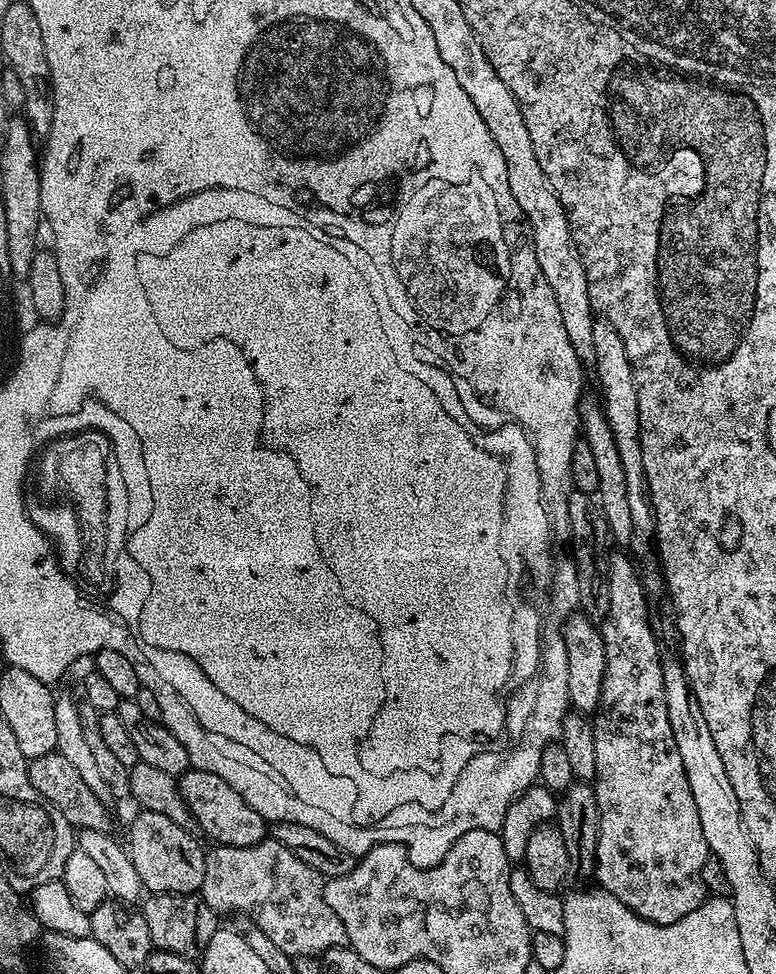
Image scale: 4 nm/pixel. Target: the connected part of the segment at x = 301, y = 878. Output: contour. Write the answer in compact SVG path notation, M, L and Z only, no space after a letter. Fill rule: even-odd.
M265 838L260 844L252 846L212 846L206 853L205 878L198 895L217 914L241 912L242 915L249 916L254 927L262 930L262 934L266 934L266 938L270 938L274 946L279 946L290 957L310 955L320 958L332 948L343 948L347 945L346 926L342 926L338 914L334 914L334 910L326 906L325 877L318 870L306 866L306 862L294 858L294 854L286 850L286 846L271 838Z

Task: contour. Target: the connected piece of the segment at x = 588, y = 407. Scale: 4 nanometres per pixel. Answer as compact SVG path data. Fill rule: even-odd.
M591 390L580 393L578 402L580 415L579 431L582 440L590 446L594 454L595 468L598 470L598 488L595 495L598 497L598 507L608 523L608 535L620 546L631 545L634 534L634 517L630 515L630 502L626 498L626 476L622 471L622 457L618 454L618 445L614 443L614 434L610 430L610 422L606 418L601 401Z

